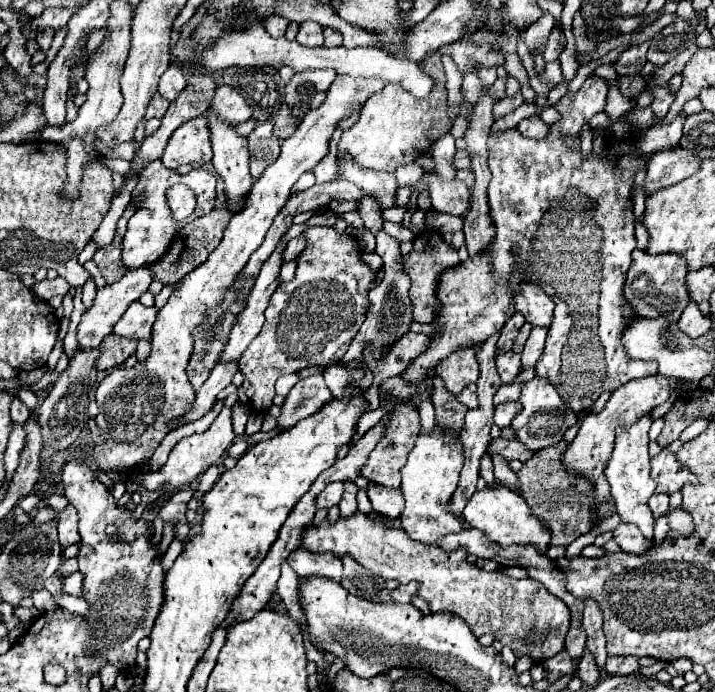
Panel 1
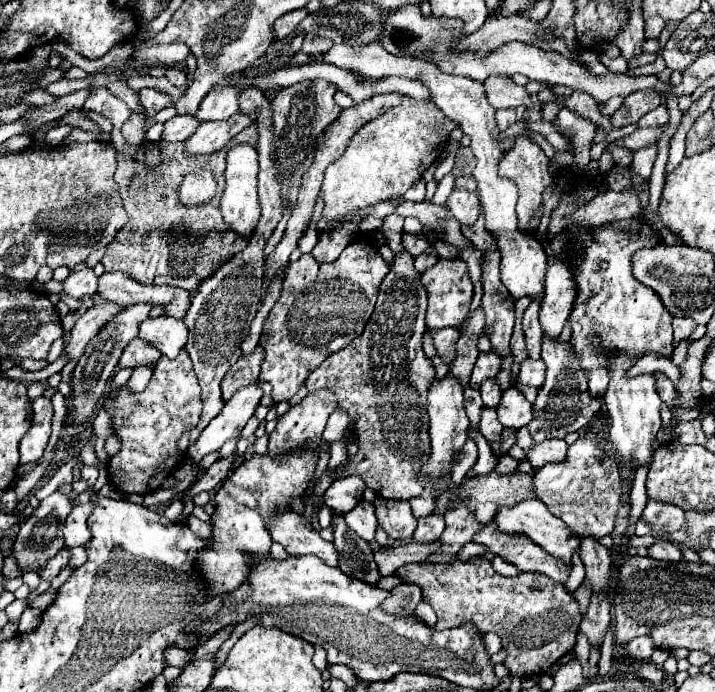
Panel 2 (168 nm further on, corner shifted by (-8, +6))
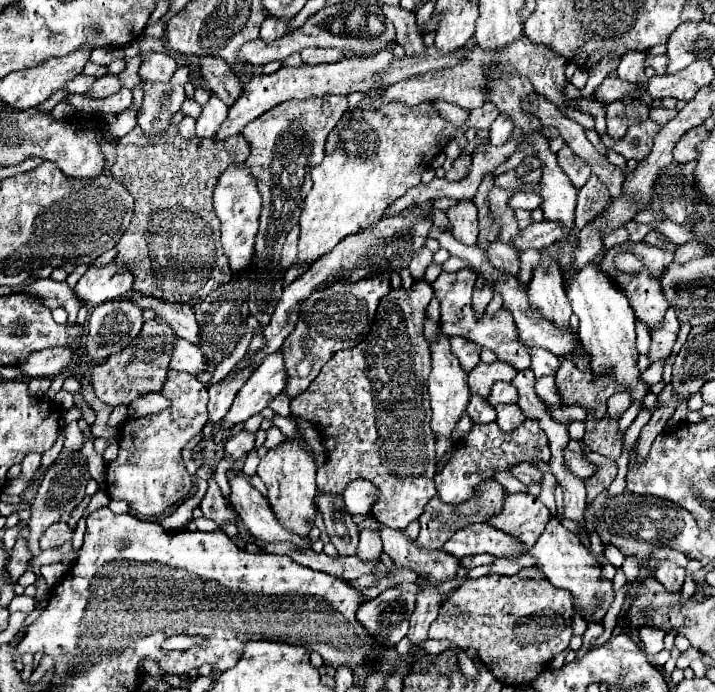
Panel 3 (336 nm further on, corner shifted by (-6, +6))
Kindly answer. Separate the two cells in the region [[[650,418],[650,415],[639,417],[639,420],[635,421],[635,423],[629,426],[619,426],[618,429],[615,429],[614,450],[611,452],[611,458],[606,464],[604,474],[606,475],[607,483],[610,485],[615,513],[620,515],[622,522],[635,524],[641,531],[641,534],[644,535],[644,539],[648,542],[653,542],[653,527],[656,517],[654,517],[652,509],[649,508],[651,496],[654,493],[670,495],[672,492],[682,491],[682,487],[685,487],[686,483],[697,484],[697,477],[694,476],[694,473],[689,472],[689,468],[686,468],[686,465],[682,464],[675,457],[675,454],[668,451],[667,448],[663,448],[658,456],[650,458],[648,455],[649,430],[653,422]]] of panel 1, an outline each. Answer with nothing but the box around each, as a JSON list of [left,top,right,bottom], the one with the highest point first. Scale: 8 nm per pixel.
[[604,415,656,542],[651,448,697,495]]

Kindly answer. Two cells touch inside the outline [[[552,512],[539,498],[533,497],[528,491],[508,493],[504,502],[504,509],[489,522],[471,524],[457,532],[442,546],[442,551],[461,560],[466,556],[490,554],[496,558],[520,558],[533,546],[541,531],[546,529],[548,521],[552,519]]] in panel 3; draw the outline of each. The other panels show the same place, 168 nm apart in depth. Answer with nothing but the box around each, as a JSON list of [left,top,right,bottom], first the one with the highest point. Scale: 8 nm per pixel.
[[489,491,552,553],[442,522,525,560]]

